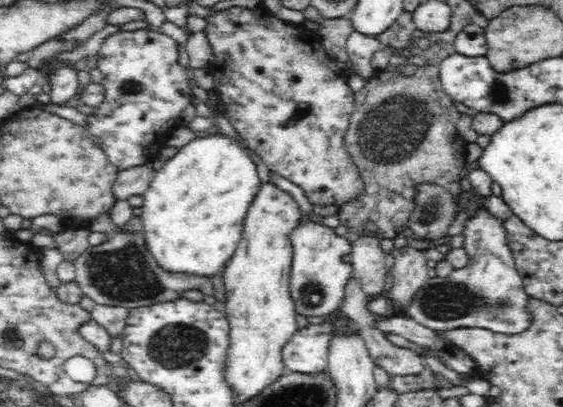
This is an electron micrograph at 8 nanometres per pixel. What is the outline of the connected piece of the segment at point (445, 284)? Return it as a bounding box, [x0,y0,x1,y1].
[406,171,536,334]

